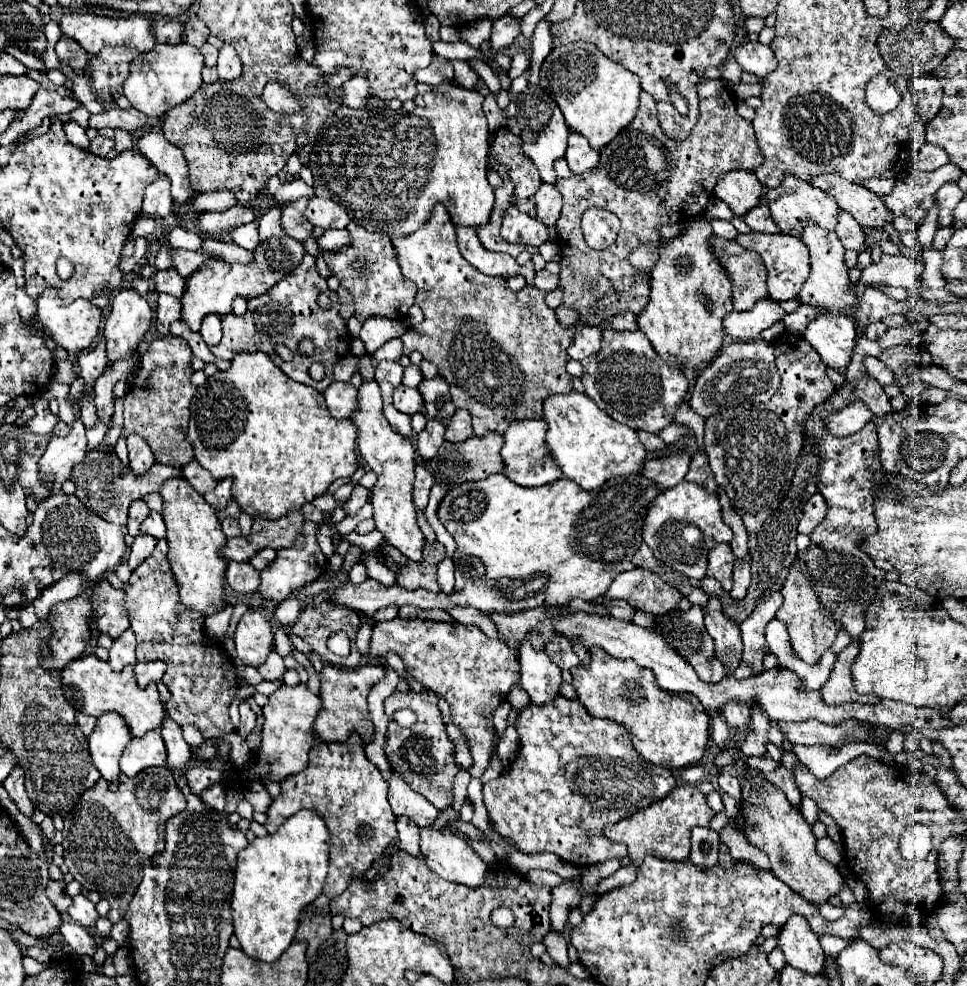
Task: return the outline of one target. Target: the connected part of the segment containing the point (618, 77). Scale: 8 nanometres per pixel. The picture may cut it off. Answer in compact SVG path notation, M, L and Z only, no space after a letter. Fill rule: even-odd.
M577 41L547 55L541 65L541 89L555 99L567 125L585 135L593 149L601 149L633 121L639 107L641 81L635 73L603 55L597 45Z

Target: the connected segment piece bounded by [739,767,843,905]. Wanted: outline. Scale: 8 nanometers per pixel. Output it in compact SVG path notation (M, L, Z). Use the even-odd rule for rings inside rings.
M745 767L745 773L739 777L741 789L743 789L741 827L743 827L745 839L769 857L773 875L781 879L789 889L799 893L809 903L815 903L815 905L825 903L831 895L839 893L843 879L837 867L817 855L815 851L817 837L813 835L811 825L807 825L801 811L787 801L785 793L773 787L759 769L749 769L749 771L747 769L749 767Z

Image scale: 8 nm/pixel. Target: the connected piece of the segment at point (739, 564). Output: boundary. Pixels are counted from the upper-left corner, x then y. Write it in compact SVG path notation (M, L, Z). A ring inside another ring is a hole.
M735 561L735 569L733 569L733 589L731 589L731 593L729 593L735 603L747 597L749 583L751 583L749 561Z

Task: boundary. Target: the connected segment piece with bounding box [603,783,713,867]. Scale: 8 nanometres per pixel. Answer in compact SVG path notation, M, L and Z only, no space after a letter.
M685 783L675 787L667 797L655 801L647 809L641 809L635 815L625 817L615 825L607 825L603 829L603 835L609 837L611 841L625 843L629 849L631 863L635 867L641 865L645 855L653 855L653 857L669 859L669 861L685 861L689 859L689 849L691 849L689 839L691 839L693 827L697 825L709 827L711 817L713 817L713 811L707 805L705 795L695 785Z

